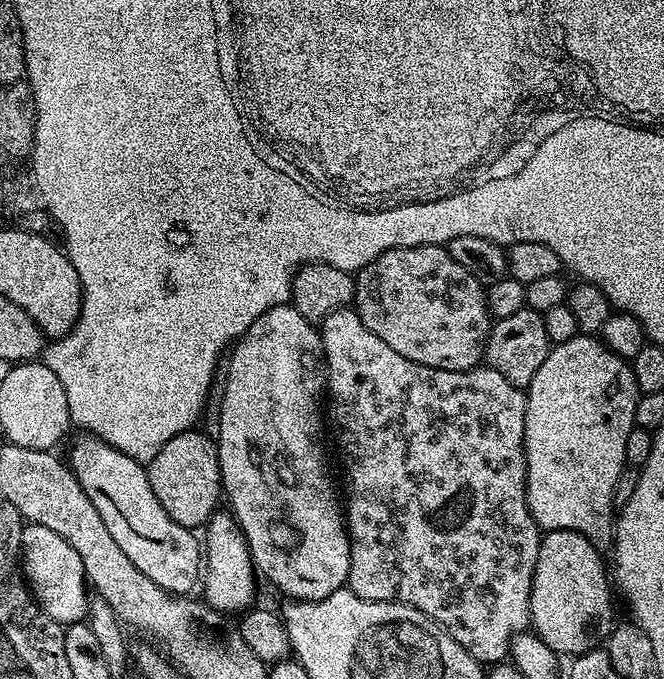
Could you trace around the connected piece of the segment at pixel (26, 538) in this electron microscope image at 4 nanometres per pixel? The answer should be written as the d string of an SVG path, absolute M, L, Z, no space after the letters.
M25 523L20 529L22 575L36 601L60 625L79 624L88 615L90 588L78 550L46 526Z

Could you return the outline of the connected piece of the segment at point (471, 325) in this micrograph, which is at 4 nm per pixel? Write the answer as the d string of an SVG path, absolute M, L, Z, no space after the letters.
M423 244L417 248L395 248L389 252L383 252L374 262L370 262L359 272L355 273L356 281L356 299L354 301L354 310L362 318L366 330L374 330L386 346L391 346L393 350L398 350L402 358L410 358L410 362L418 362L422 366L434 366L434 370L470 370L471 368L481 367L484 360L484 343L488 341L488 329L492 327L494 320L488 311L488 297L485 289L482 287L480 280L474 278L474 274L468 273L460 263L454 262L450 258L447 247L439 244Z

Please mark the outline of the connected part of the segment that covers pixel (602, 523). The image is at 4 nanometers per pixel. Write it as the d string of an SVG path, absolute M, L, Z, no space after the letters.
M581 334L570 338L570 342L562 342L549 347L546 354L546 362L542 362L542 367L538 374L528 383L526 389L528 401L526 402L526 430L524 431L524 453L526 454L526 502L534 522L544 532L553 532L554 530L570 530L571 532L580 532L590 543L596 545L601 553L608 554L614 548L614 486L618 486L618 474L626 467L626 438L630 430L636 427L634 410L638 399L638 389L634 382L632 365L624 360L614 350L610 350L604 341L592 334Z

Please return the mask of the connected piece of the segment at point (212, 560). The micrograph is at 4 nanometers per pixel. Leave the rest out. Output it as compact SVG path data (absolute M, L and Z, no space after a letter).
M217 514L208 521L202 536L202 548L206 553L206 571L202 576L203 599L208 607L215 608L221 614L228 612L243 613L253 607L256 596L256 580L258 573L248 549L244 531L240 529L232 514Z

